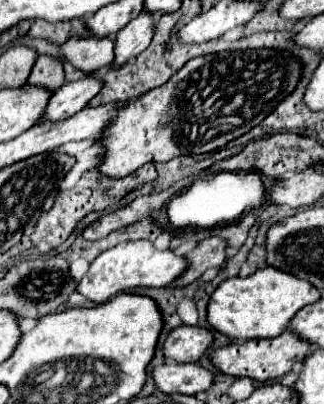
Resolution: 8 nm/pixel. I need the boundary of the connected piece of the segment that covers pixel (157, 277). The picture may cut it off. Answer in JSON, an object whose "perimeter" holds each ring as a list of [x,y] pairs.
{"perimeter":[[[139,239],[131,243],[121,243],[117,247],[111,247],[109,251],[101,253],[85,273],[85,277],[77,283],[77,291],[93,301],[93,303],[105,303],[117,293],[125,293],[135,287],[167,287],[171,285],[181,273],[185,271],[185,261],[177,257],[171,249],[159,251],[153,247],[151,241]]]}

